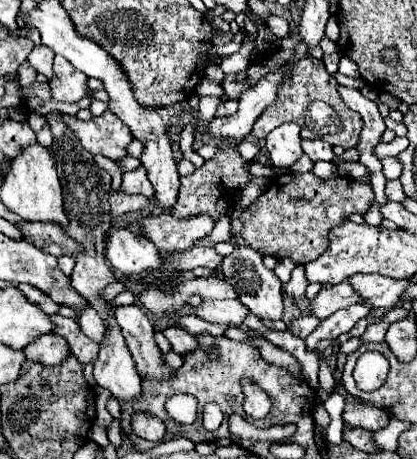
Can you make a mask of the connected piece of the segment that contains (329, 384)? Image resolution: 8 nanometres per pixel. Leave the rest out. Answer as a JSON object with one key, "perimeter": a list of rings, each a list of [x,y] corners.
{"perimeter":[[[322,355],[319,360],[319,371],[318,371],[319,385],[322,389],[330,393],[335,390],[333,373],[334,370],[330,369],[327,363],[327,358]]]}

